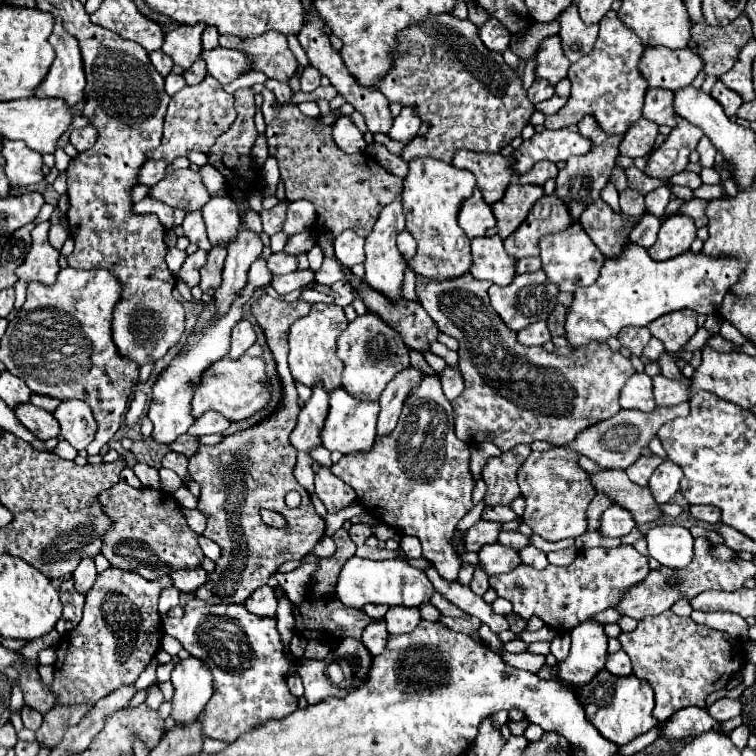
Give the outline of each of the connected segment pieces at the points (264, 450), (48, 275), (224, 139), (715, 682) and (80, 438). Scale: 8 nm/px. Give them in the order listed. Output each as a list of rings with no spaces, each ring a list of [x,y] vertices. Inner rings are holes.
[[[262,295],[254,305],[252,305],[252,313],[258,321],[258,325],[264,329],[268,347],[276,359],[276,369],[282,377],[284,383],[284,401],[282,407],[268,417],[266,421],[262,421],[256,427],[250,427],[246,431],[234,433],[230,437],[224,437],[222,443],[218,445],[202,445],[192,457],[190,457],[190,475],[200,483],[202,493],[198,499],[198,511],[206,517],[206,529],[204,529],[204,537],[212,539],[214,543],[220,545],[222,553],[220,559],[216,561],[216,569],[214,573],[208,573],[208,581],[206,585],[200,585],[200,589],[196,589],[196,597],[210,601],[210,603],[244,603],[254,589],[262,587],[268,583],[268,579],[278,571],[280,565],[284,565],[286,561],[294,561],[294,559],[302,559],[304,555],[308,555],[314,545],[324,537],[324,519],[314,511],[314,505],[310,501],[310,495],[306,493],[306,489],[302,485],[298,485],[298,481],[292,475],[292,469],[296,465],[296,449],[292,449],[290,445],[290,433],[296,427],[296,419],[300,413],[300,407],[296,403],[298,393],[294,387],[294,379],[290,375],[288,369],[288,329],[290,325],[304,317],[310,311],[310,303],[306,301],[280,301],[274,299],[270,295]],[[288,491],[298,491],[302,495],[302,503],[298,509],[288,509],[284,503],[284,495]],[[260,509],[270,509],[280,513],[286,519],[286,527],[278,529],[278,527],[268,527],[262,517],[260,517]]]
[[[40,223],[32,229],[32,247],[24,263],[16,269],[16,275],[20,279],[30,281],[40,281],[44,285],[52,285],[56,281],[56,275],[60,271],[58,257],[60,251],[56,251],[50,241],[48,241],[48,229],[50,223]]]
[[[251,87],[240,88],[233,95],[236,97],[238,119],[234,121],[232,129],[228,129],[220,139],[216,139],[216,143],[212,145],[212,149],[206,155],[208,155],[208,165],[212,165],[214,169],[218,169],[224,175],[226,185],[228,187],[234,185],[234,191],[230,191],[230,195],[236,199],[238,209],[244,213],[244,211],[250,209],[248,197],[250,197],[252,191],[258,189],[260,175],[262,175],[262,165],[256,165],[254,163],[254,155],[252,155],[252,147],[254,147],[254,141],[258,137],[254,121],[257,107],[255,104],[255,93]]]
[[[664,611],[658,617],[644,617],[634,631],[620,633],[618,641],[632,659],[634,675],[652,685],[656,693],[654,717],[660,723],[684,707],[706,707],[706,697],[724,689],[746,659],[740,639],[698,625],[690,617],[680,617],[672,611]]]
[[[78,399],[62,401],[60,407],[54,411],[54,417],[58,419],[58,423],[62,427],[62,437],[76,451],[84,451],[96,435],[96,429],[98,429],[96,419],[94,419],[88,403],[84,403],[84,401],[78,401]]]

